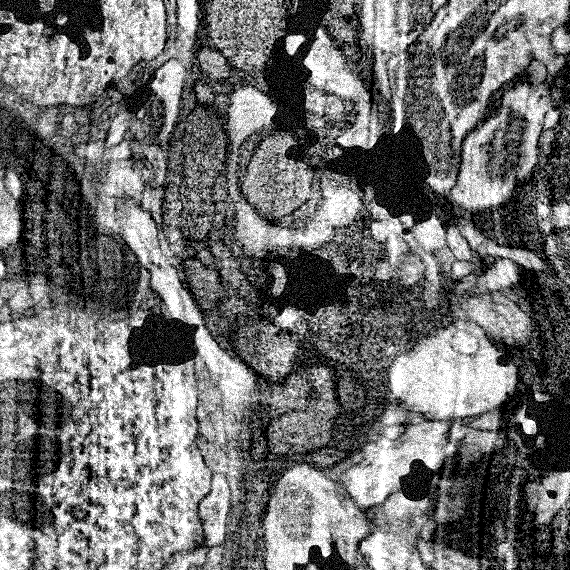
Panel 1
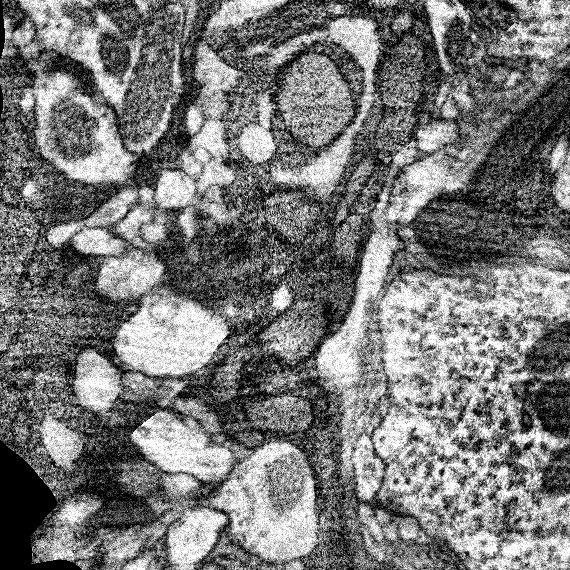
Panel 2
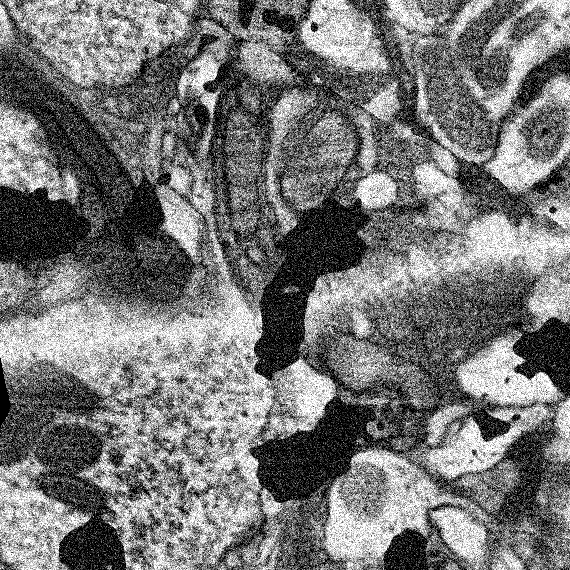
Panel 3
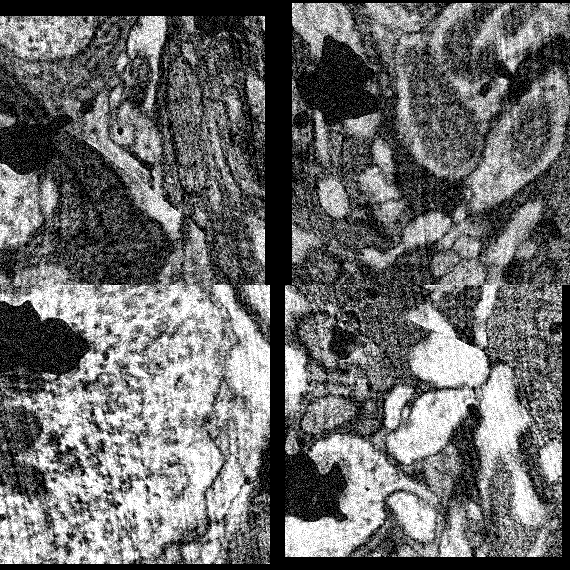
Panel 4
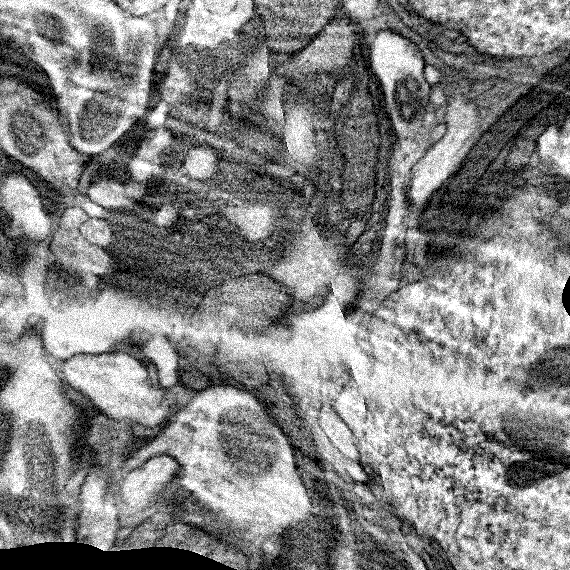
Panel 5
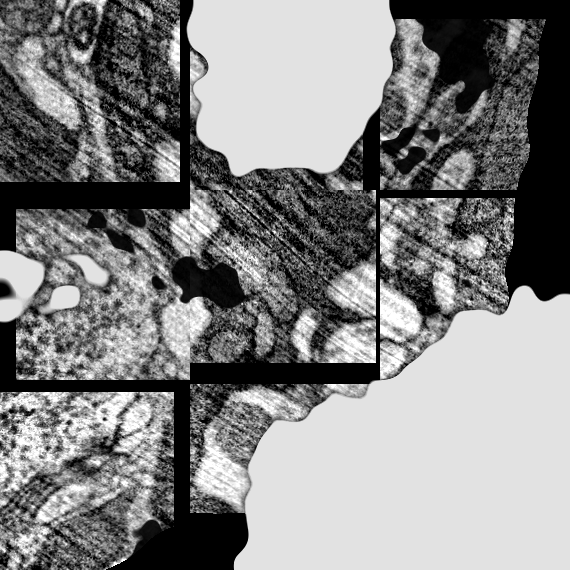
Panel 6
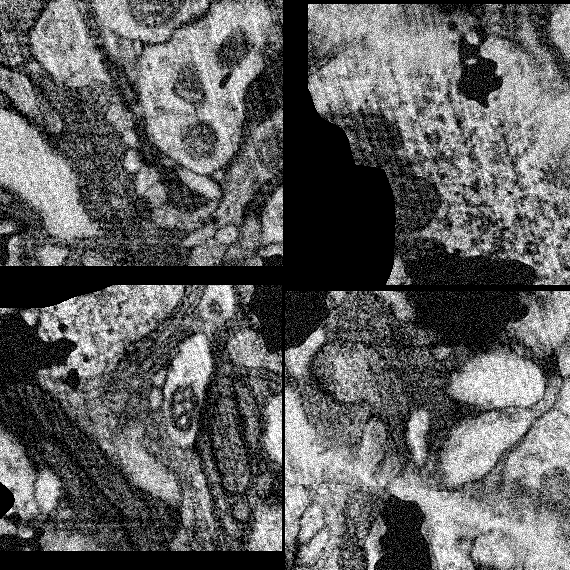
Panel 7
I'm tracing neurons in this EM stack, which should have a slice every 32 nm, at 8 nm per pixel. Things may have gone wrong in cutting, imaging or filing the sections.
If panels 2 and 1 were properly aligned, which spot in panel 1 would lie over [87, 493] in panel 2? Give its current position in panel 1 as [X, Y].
[491, 512]

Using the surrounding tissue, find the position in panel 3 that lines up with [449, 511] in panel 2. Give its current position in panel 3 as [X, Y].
[196, 542]

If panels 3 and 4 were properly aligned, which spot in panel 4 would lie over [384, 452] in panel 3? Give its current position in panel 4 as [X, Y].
[349, 437]

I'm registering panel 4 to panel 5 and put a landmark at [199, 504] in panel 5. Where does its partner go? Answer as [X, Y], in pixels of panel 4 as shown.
[374, 540]

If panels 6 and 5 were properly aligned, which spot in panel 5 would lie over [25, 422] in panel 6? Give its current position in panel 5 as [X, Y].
[444, 477]

